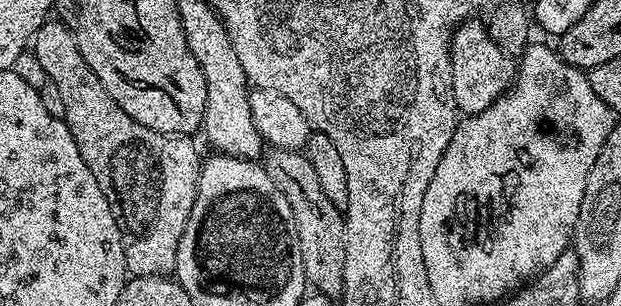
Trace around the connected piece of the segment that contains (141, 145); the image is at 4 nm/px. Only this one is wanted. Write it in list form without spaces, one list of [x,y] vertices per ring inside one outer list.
[[[50,19],[42,25],[41,30],[32,38],[31,53],[32,49],[34,55],[37,56],[38,67],[49,76],[46,77],[48,84],[59,87],[59,96],[63,98],[63,111],[65,112],[63,120],[65,125],[71,131],[71,135],[79,147],[79,155],[83,155],[83,159],[87,163],[91,175],[95,175],[95,183],[99,183],[99,191],[103,191],[103,195],[107,195],[107,203],[111,203],[111,211],[119,223],[126,270],[134,277],[142,277],[143,275],[170,276],[177,268],[179,239],[183,239],[183,231],[187,227],[187,219],[191,215],[191,207],[195,203],[197,184],[199,183],[199,175],[201,174],[202,154],[197,154],[197,149],[189,142],[192,140],[188,136],[151,131],[147,127],[143,127],[143,123],[135,123],[135,119],[131,119],[131,115],[127,115],[127,111],[123,111],[123,107],[119,107],[119,103],[115,103],[115,99],[111,99],[111,95],[107,95],[107,87],[103,87],[103,83],[99,83],[99,75],[95,75],[95,71],[91,71],[91,67],[87,67],[87,59],[83,59],[83,55],[75,43],[75,35],[71,35],[71,31],[60,19]]]

